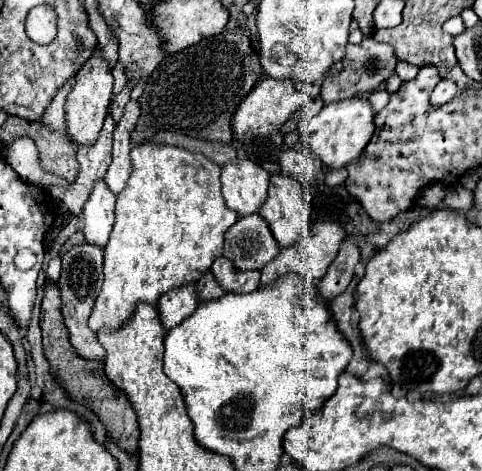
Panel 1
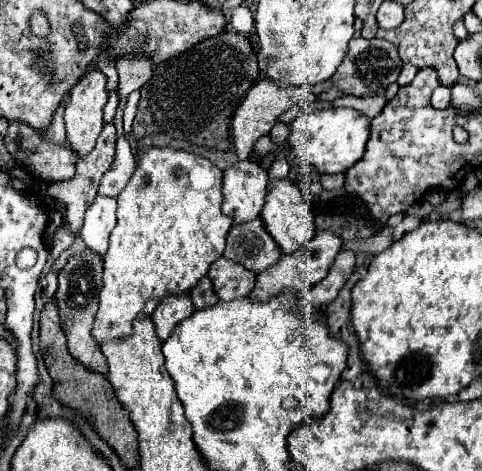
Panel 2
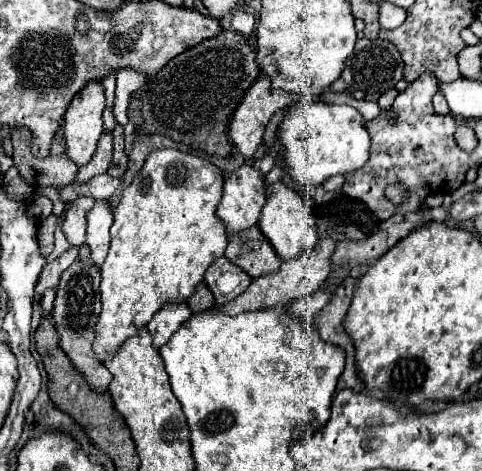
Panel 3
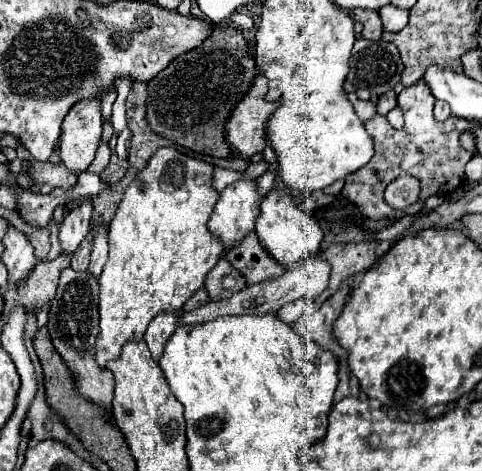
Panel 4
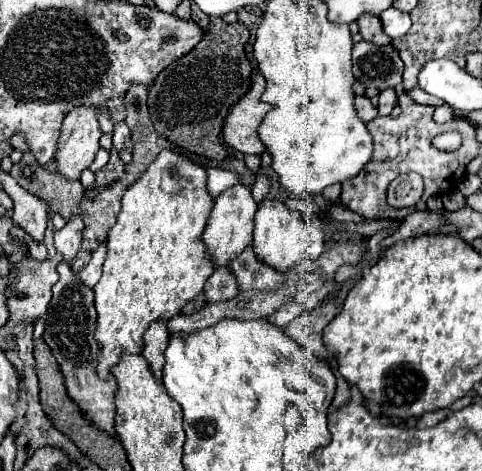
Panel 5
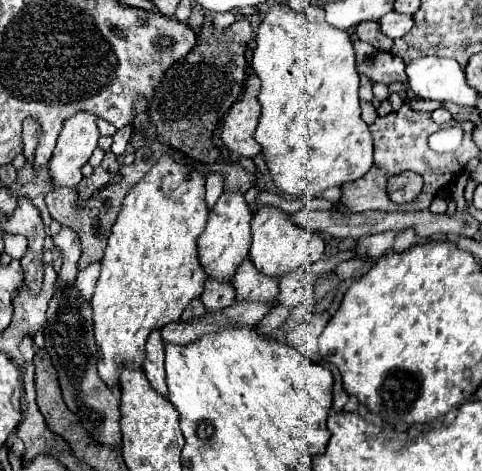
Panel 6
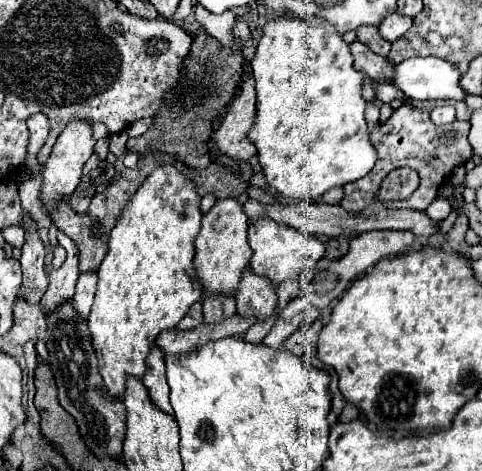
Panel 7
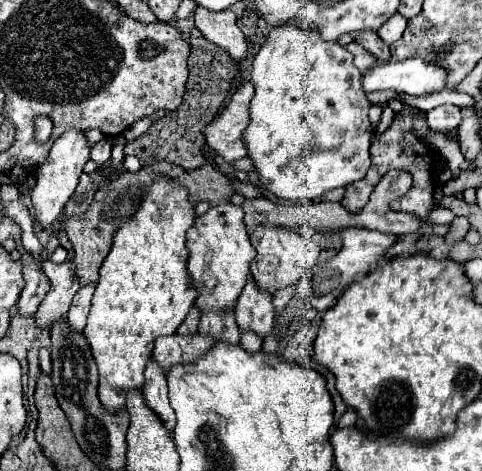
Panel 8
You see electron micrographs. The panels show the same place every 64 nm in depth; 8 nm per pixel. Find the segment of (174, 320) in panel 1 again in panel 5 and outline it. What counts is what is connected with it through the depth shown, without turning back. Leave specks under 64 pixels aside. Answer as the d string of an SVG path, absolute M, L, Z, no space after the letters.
M154 322L148 332L144 334L144 350L142 356L148 360L150 370L158 380L162 380L162 368L164 368L164 350L168 346L168 328L166 322Z

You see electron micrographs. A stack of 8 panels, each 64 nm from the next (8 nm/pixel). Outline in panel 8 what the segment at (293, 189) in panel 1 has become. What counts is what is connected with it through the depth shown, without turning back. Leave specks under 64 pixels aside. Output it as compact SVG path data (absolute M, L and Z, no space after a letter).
M256 226L250 234L250 242L258 252L252 262L252 278L256 280L256 284L260 284L262 290L270 294L294 286L306 270L316 266L316 260L322 252L322 248L314 240L306 240L298 232L282 226Z

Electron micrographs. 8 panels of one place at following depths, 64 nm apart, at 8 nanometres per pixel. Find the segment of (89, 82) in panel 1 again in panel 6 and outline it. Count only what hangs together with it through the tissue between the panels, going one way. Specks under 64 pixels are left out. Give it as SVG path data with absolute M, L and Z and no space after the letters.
M78 112L64 122L54 154L48 162L50 180L54 186L74 188L82 180L80 170L98 146L98 138L100 134L94 114Z

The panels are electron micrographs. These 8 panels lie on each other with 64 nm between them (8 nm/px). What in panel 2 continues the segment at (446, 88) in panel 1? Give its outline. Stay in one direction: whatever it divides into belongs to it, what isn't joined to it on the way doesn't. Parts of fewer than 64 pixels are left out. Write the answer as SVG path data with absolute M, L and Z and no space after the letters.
M438 86L432 94L432 106L436 110L444 110L444 108L448 108L448 104L450 104L450 88L448 86Z

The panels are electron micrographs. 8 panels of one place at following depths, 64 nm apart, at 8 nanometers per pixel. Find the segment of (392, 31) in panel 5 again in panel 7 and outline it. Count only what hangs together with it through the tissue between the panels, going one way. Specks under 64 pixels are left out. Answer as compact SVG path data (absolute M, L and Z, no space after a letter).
M398 12L386 16L386 20L380 24L380 36L388 42L398 40L408 28L412 26L412 18L408 16L400 16Z

